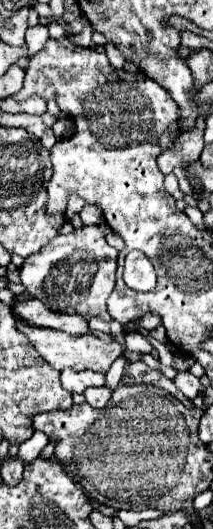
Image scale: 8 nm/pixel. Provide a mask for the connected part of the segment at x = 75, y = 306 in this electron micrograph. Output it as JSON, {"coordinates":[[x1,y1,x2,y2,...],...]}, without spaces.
{"coordinates":[[83,225,69,235,57,235,35,255,29,255,19,269,21,283,35,299,47,303,53,311,77,313,85,319,93,315,111,321,107,313,107,297,115,287,117,249,109,247,97,225]]}

